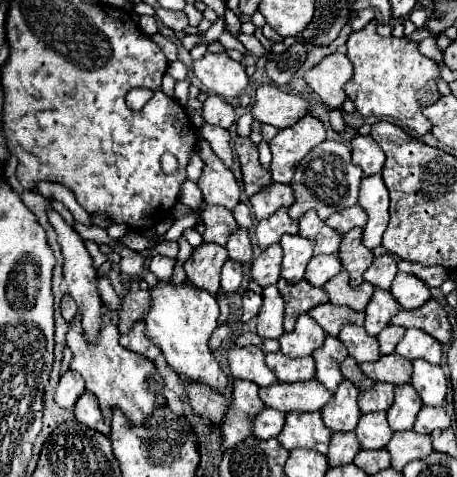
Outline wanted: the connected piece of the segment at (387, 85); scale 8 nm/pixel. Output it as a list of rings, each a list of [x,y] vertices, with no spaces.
[[[370,21],[364,29],[354,31],[346,41],[346,57],[354,65],[352,79],[344,85],[348,99],[356,105],[362,117],[394,117],[416,135],[430,131],[432,123],[422,115],[424,105],[438,101],[440,93],[436,89],[436,79],[440,75],[438,65],[420,55],[418,45],[408,39],[380,37],[376,33],[376,21]]]

